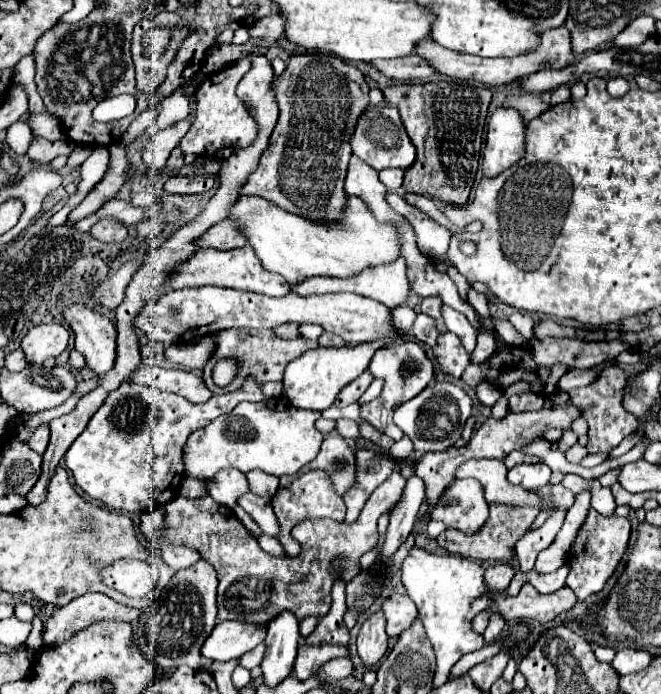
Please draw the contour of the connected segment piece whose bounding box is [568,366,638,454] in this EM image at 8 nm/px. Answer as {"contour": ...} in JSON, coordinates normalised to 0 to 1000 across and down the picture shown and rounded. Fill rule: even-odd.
{"contour":[[[938,527],[917,530],[893,556],[862,562],[862,576],[868,585],[880,591],[880,602],[890,608],[890,631],[893,631],[893,654],[914,654],[932,646],[947,628],[965,620],[962,599],[947,594],[941,585],[941,562],[947,556],[947,536]]]}

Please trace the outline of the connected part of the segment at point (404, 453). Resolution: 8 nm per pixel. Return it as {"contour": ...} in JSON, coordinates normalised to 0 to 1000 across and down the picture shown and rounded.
{"contour":[[[611,628],[608,634],[602,634],[602,637],[596,637],[593,646],[590,646],[590,654],[593,654],[596,663],[611,663],[611,660],[617,660],[623,651],[626,651],[626,643],[623,643],[620,631],[614,631],[614,628]]]}

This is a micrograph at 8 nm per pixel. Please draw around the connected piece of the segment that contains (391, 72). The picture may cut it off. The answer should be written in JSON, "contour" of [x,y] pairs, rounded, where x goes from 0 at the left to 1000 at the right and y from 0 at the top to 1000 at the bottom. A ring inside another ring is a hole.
{"contour":[[[632,78],[617,84],[596,84],[596,86],[566,86],[563,89],[581,110],[611,118],[644,118],[648,112],[660,110],[651,89],[641,89]]]}

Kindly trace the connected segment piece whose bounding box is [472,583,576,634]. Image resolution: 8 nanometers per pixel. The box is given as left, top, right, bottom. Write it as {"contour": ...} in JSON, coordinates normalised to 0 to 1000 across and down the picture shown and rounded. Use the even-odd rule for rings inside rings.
{"contour":[[[796,840],[781,859],[772,862],[747,859],[747,867],[735,879],[729,879],[729,885],[720,885],[714,890],[714,905],[717,911],[729,914],[738,902],[741,885],[759,885],[762,893],[802,890],[817,899],[826,899],[835,896],[850,882],[859,882],[868,870],[871,870],[871,859],[859,844],[853,844],[844,856],[817,856],[808,844]],[[781,885],[808,885],[808,888],[781,888]]]}

